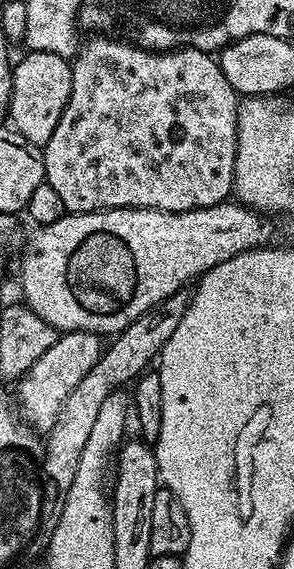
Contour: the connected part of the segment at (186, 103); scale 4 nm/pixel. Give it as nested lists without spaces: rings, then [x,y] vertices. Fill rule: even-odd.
[[[101,36],[98,40],[91,41],[86,48],[84,45],[78,51],[77,55],[72,57],[71,63],[73,65],[73,73],[71,74],[71,98],[63,110],[63,118],[59,118],[59,126],[55,126],[55,134],[51,134],[49,141],[43,145],[43,151],[45,153],[45,183],[51,185],[58,192],[66,213],[102,212],[108,208],[154,208],[155,210],[163,210],[164,212],[186,212],[187,210],[199,210],[207,206],[223,204],[230,199],[231,193],[233,192],[235,158],[237,157],[237,110],[239,107],[239,97],[236,90],[231,86],[231,82],[227,82],[227,78],[223,78],[223,70],[221,69],[220,63],[210,53],[200,52],[191,47],[174,48],[168,52],[150,52],[147,48],[138,48],[129,42],[124,44],[121,40],[108,40],[107,37]]]

